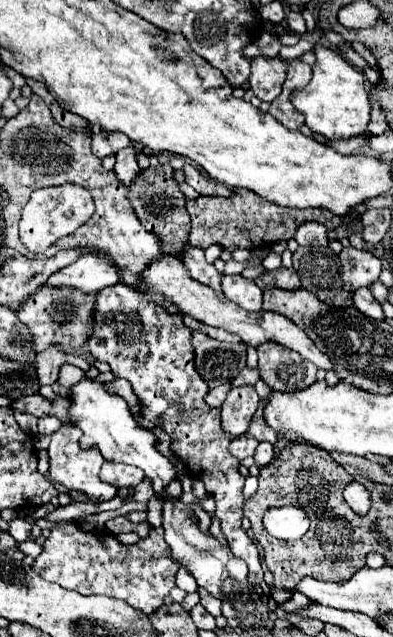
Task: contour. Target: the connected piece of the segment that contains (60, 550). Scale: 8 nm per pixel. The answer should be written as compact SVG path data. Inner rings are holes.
M64 522L52 528L44 542L44 552L34 562L34 572L42 578L62 584L76 592L106 594L128 602L132 608L144 614L156 612L164 604L164 596L176 586L178 566L170 556L170 548L164 542L162 528L152 528L146 540L134 546L124 546L116 536L100 532L82 532L76 522Z

